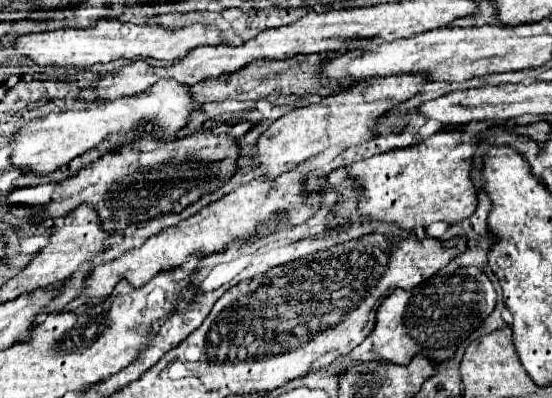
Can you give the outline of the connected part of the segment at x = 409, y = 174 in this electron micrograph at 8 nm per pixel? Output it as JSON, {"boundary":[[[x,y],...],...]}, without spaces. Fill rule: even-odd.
{"boundary":[[[461,130],[437,132],[415,146],[389,150],[373,158],[335,168],[327,176],[325,188],[331,188],[339,196],[333,212],[345,216],[347,222],[331,226],[329,232],[365,222],[397,224],[399,228],[413,232],[415,226],[429,226],[439,220],[457,224],[469,218],[477,206],[475,186],[469,178],[475,142],[477,136],[467,136]],[[351,172],[357,172],[357,178],[353,178]]]}

